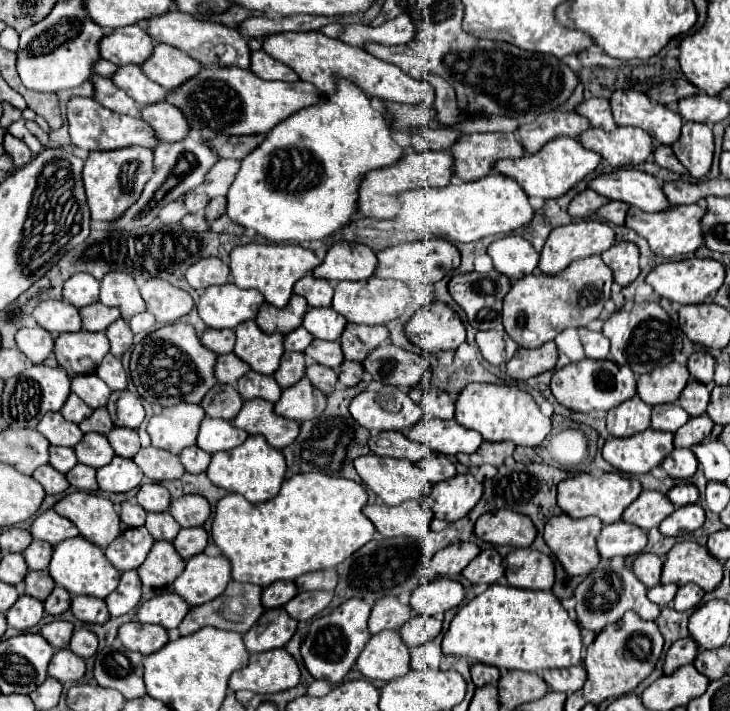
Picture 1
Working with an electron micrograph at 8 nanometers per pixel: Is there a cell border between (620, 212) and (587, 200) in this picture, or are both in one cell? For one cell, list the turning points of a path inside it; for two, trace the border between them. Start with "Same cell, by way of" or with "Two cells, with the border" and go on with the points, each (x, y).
Two cells, with the border (595, 217), (596, 211), (600, 207), (602, 207), (602, 205), (608, 203), (609, 200)

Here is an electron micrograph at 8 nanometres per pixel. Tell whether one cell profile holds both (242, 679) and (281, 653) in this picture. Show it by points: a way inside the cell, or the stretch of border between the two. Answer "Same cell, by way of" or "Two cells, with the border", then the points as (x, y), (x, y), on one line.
Same cell, by way of (258, 688)

